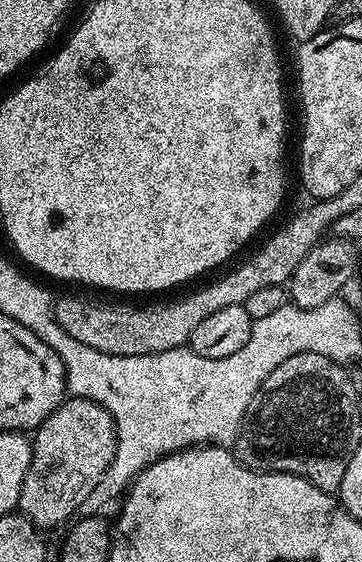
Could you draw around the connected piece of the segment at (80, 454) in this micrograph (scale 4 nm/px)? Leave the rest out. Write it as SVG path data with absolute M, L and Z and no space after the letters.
M68 397L35 428L31 440L32 460L20 486L19 514L41 529L67 524L114 461L116 422L101 403Z

